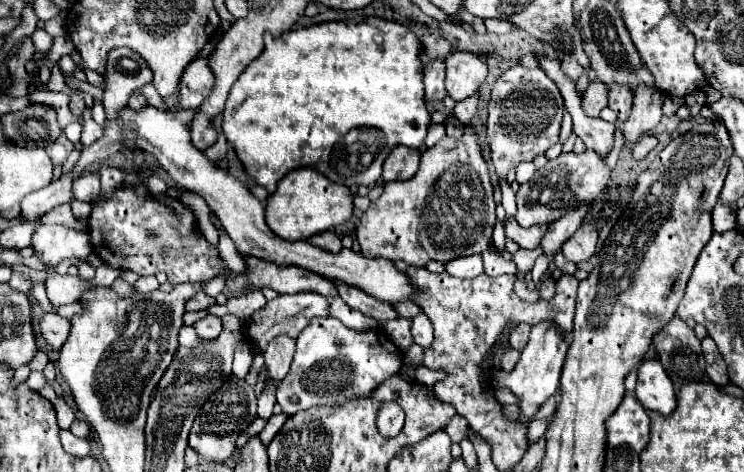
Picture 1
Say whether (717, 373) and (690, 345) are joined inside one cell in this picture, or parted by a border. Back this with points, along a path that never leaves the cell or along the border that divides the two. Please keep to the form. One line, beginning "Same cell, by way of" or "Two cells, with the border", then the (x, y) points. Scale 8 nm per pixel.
Two cells, with the border (702, 341), (702, 349), (706, 360), (706, 373), (708, 376), (708, 381)

